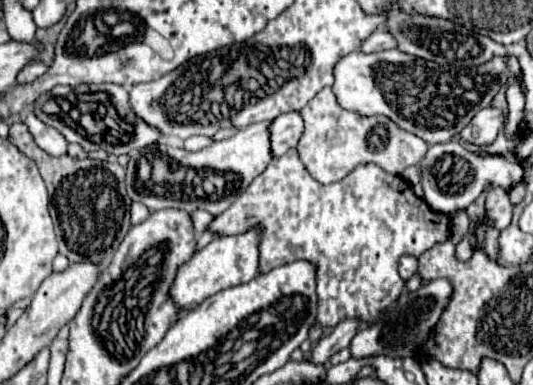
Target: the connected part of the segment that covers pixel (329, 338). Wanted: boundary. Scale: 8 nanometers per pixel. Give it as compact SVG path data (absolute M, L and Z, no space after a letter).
M344 319L338 327L334 327L334 331L330 335L326 335L318 341L318 345L310 351L310 355L306 359L316 365L326 365L326 361L330 361L330 357L334 353L348 347L348 343L352 341L352 337L358 331L358 325L360 325L358 319Z

